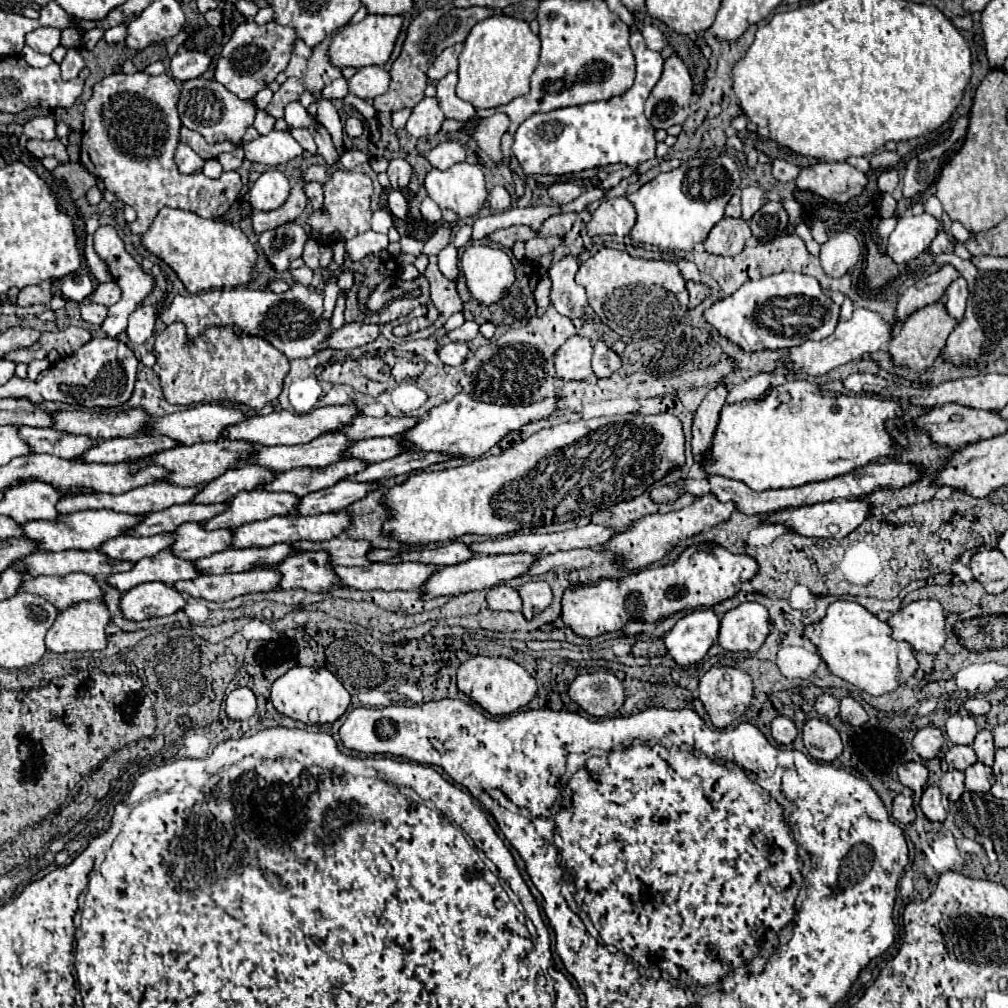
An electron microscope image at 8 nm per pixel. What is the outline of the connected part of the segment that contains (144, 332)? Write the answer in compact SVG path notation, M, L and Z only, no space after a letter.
M138 306L130 318L128 318L128 328L126 334L132 342L142 344L154 334L154 324L156 324L156 308L154 306Z

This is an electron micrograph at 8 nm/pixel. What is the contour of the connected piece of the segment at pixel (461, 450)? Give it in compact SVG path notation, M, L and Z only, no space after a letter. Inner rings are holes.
M466 392L456 394L450 402L444 402L436 408L432 408L420 424L410 428L408 432L400 434L400 438L410 440L414 444L412 450L440 450L452 456L470 456L478 458L480 454L488 452L492 446L496 446L502 438L506 438L512 432L518 432L522 426L546 420L558 410L558 396L552 396L548 400L536 402L536 404L506 404L498 406L492 402L480 402Z

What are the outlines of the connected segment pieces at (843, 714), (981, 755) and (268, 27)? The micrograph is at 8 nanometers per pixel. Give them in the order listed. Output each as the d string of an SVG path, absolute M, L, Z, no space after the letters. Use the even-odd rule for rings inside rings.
M846 696L840 700L840 718L852 726L862 726L868 722L868 714L860 702Z
M980 730L974 738L972 748L974 748L980 762L984 762L986 766L992 766L992 762L994 762L994 742L992 742L990 730Z
M246 20L234 30L230 42L222 48L216 62L214 78L238 98L254 98L256 92L262 90L262 86L270 84L282 70L286 70L296 40L298 36L292 26L280 26L276 20L268 24L256 24L254 20Z

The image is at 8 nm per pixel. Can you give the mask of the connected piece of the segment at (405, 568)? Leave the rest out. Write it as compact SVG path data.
M372 562L368 566L344 568L336 566L336 574L342 580L342 586L356 590L420 590L420 584L432 576L438 568L432 564L416 564L416 562Z

